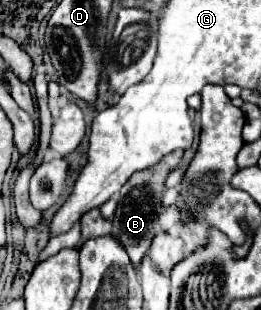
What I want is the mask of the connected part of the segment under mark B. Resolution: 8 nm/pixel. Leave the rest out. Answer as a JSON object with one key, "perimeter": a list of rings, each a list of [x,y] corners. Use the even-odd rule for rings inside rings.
{"perimeter":[[[171,152],[169,156],[165,156],[165,160],[161,160],[161,164],[157,164],[157,168],[149,168],[145,172],[135,172],[119,192],[119,204],[117,204],[115,216],[111,220],[111,226],[113,226],[111,236],[117,238],[121,242],[121,246],[127,250],[129,260],[133,262],[135,270],[139,268],[143,256],[149,252],[151,240],[159,232],[157,214],[161,210],[161,196],[165,190],[165,178],[179,164],[181,156],[183,156],[183,152]]]}

